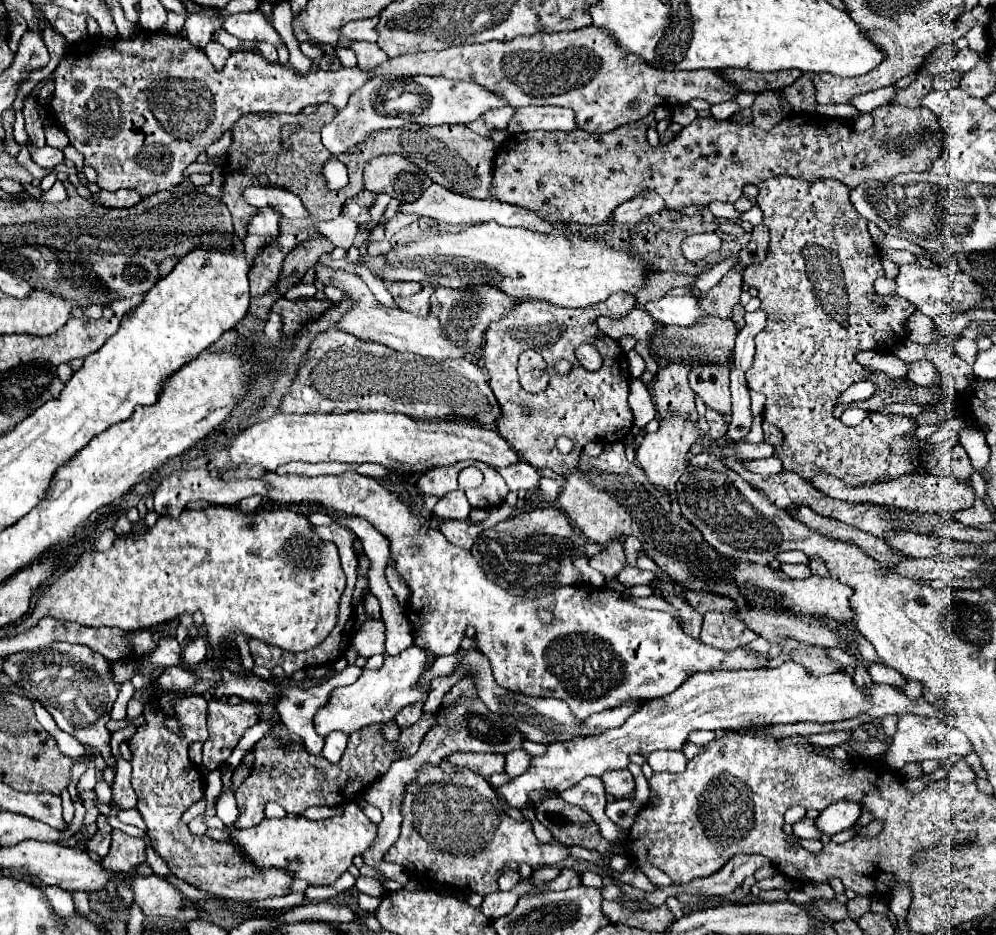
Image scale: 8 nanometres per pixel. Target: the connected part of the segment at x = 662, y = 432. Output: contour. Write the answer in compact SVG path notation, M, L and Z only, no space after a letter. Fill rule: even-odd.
M665 418L665 420L661 420L661 428L655 434L645 434L637 448L637 462L643 468L649 484L653 488L661 490L663 494L667 494L671 502L677 498L675 484L677 484L679 476L685 472L683 456L687 454L687 448L691 448L693 444L699 444L701 440L703 440L703 432L691 430L691 426L687 426L687 422L683 422L683 418L669 418L669 420Z

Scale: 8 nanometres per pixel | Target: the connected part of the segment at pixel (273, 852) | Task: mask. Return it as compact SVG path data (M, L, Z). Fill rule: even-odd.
M349 802L343 816L331 816L327 820L307 820L299 814L265 818L253 828L231 834L231 840L235 840L261 870L287 868L295 878L303 878L311 886L327 886L347 872L355 854L363 854L363 850L371 846L375 830L377 826L363 814L363 810L355 802Z

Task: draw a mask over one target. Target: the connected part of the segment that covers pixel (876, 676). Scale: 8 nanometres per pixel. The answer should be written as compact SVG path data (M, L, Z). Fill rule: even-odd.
M871 664L867 672L869 672L871 680L877 682L877 684L891 684L891 686L895 684L895 686L905 686L905 678L903 678L897 670L893 670L893 668L885 666L885 664Z

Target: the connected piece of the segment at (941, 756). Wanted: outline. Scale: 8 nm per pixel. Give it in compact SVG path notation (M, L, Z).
M905 714L903 718L899 718L897 724L897 734L893 736L893 744L889 746L887 754L885 754L885 762L891 768L903 768L907 762L923 762L927 758L935 758L935 760L945 760L949 756L967 756L973 752L971 742L965 738L963 732L959 732L953 726L947 726L945 722L939 720L929 720L929 718L919 718L915 714Z

